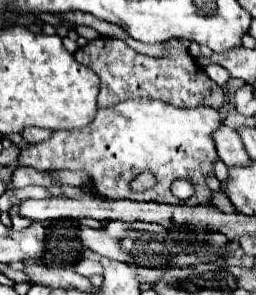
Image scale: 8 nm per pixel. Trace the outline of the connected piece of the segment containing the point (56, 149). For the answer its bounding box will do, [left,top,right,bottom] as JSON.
[20,99,220,205]

